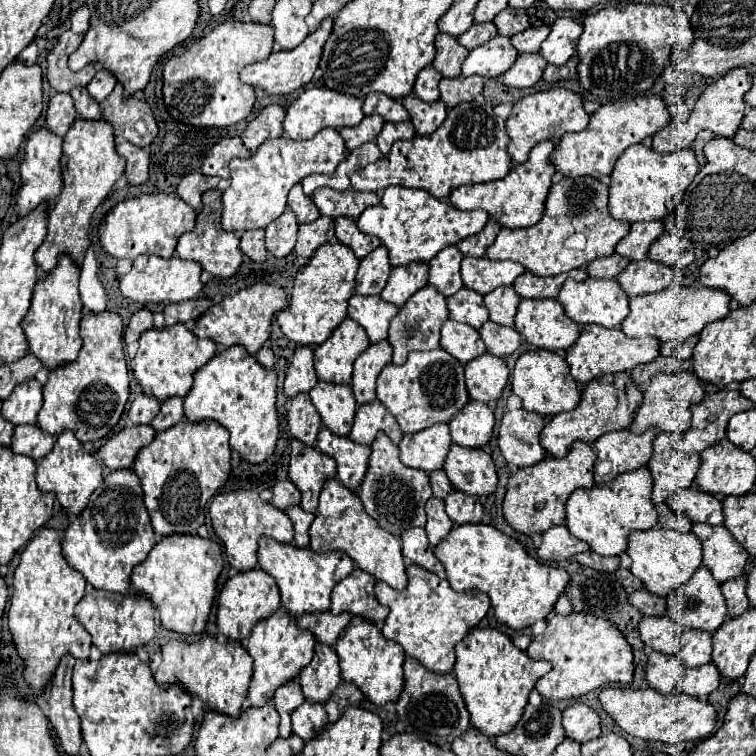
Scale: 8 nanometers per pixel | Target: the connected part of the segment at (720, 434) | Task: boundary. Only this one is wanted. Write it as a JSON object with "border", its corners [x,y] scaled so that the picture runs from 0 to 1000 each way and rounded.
{"border":[[[955,515],[937,522],[929,533],[915,538],[915,565],[902,575],[899,586],[907,599],[929,599],[960,578],[960,562],[968,549],[995,541],[995,530],[976,517]]]}

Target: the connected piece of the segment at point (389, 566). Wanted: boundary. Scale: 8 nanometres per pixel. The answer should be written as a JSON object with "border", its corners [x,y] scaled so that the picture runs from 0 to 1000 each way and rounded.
{"border":[[[437,634],[431,636],[426,652],[423,652],[423,668],[418,687],[410,697],[410,726],[418,731],[434,731],[434,729],[452,729],[458,731],[474,753],[487,755],[495,766],[513,771],[524,782],[537,779],[537,747],[532,737],[532,721],[529,716],[508,702],[487,679],[481,679],[476,657],[458,647],[450,636]]]}

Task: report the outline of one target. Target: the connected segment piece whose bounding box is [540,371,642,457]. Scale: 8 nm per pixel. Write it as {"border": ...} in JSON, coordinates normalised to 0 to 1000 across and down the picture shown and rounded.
{"border":[[[831,491],[791,499],[775,509],[770,528],[767,528],[767,536],[762,541],[749,544],[749,546],[738,546],[725,554],[722,565],[714,573],[714,586],[728,602],[749,604],[759,583],[772,583],[772,586],[783,589],[799,573],[831,567],[847,533],[849,533],[849,520],[847,520],[844,509],[836,507]]]}

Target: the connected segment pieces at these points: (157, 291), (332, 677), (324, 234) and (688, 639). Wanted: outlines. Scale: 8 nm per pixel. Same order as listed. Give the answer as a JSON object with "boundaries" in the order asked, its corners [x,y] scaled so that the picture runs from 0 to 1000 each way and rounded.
{"boundaries":[[[[185,337],[180,340],[175,358],[167,361],[164,366],[159,366],[159,388],[167,396],[175,396],[180,401],[235,401],[235,398],[246,398],[246,396],[259,396],[267,374],[265,374],[265,351],[259,345],[243,345],[235,340],[225,340],[225,343],[214,343],[206,337]]],[[[421,851],[415,872],[394,896],[402,925],[413,930],[431,930],[434,922],[439,922],[444,906],[450,906],[450,901],[452,898],[444,861],[437,858],[434,853]]],[[[421,287],[418,292],[394,300],[392,335],[397,340],[410,343],[423,324],[437,321],[437,319],[442,319],[442,290],[439,287]]],[[[902,835],[897,872],[905,882],[926,882],[942,874],[942,837]]]]}

